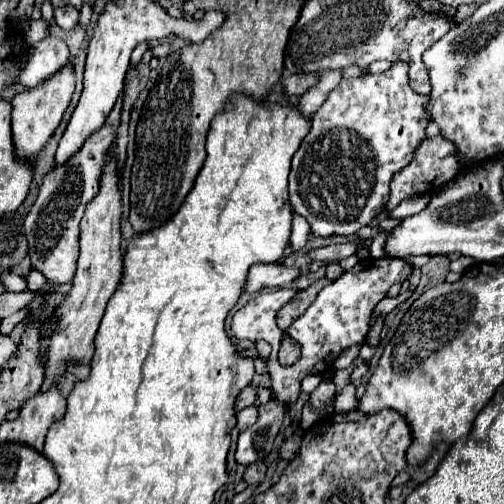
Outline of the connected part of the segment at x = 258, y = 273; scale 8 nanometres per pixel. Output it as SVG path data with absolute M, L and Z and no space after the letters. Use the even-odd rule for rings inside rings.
M255 264L249 270L249 280L247 280L247 292L255 294L261 292L263 288L279 288L291 284L299 276L299 268L287 268L283 264Z

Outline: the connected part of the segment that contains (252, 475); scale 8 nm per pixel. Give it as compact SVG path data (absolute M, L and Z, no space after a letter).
M258 460L257 462L247 466L247 470L245 470L245 474L243 474L243 480L245 480L247 484L257 486L257 484L261 484L261 482L265 479L266 472L267 464L265 460Z

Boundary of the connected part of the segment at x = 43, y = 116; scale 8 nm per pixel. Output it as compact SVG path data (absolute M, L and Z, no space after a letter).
M71 64L71 66L63 66L63 70L59 70L59 74L53 74L51 78L47 78L47 82L41 82L33 90L25 90L11 100L13 140L15 140L15 148L17 148L19 158L33 160L39 154L39 150L45 146L49 136L59 126L63 112L67 110L67 106L71 102L73 90L75 90L75 72L73 72L73 64Z

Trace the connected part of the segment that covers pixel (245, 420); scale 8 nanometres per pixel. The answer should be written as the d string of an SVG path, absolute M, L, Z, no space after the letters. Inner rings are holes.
M259 404L243 408L243 410L237 414L237 428L239 428L239 430L249 428L249 426L257 420L257 410L259 410Z

